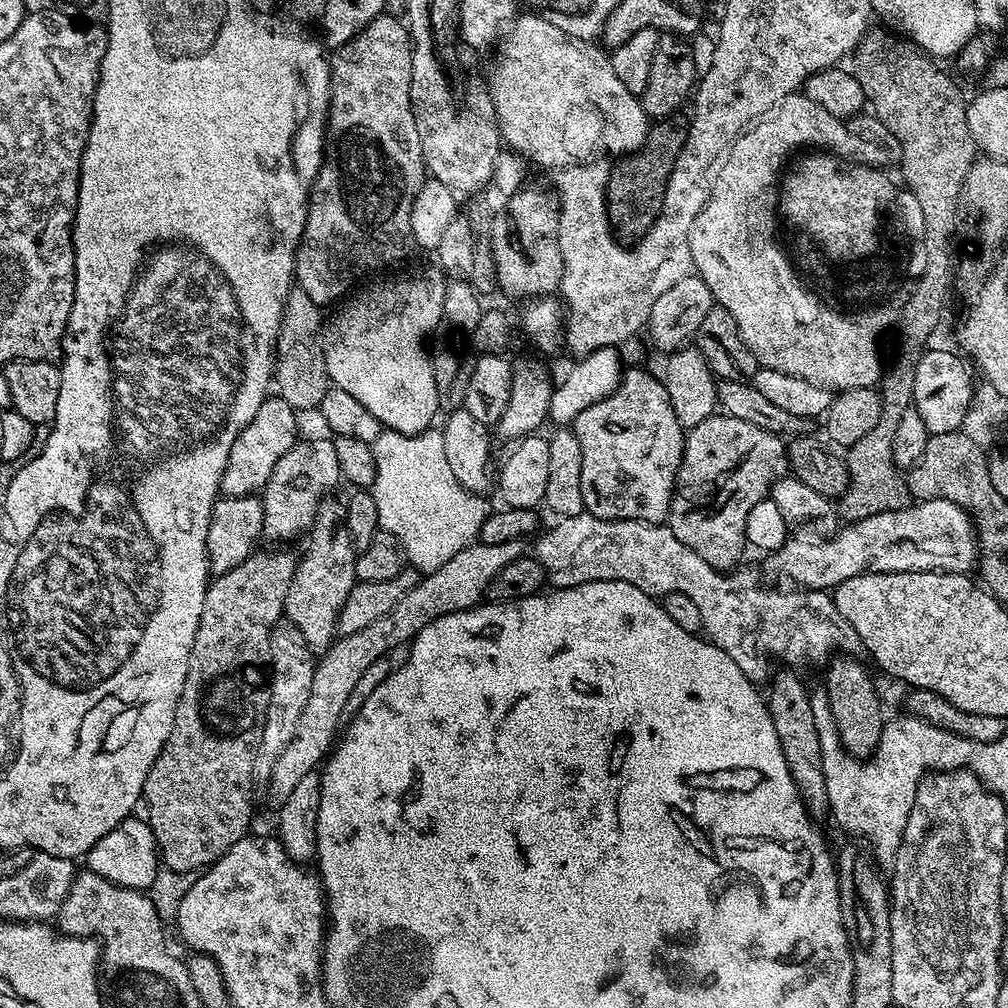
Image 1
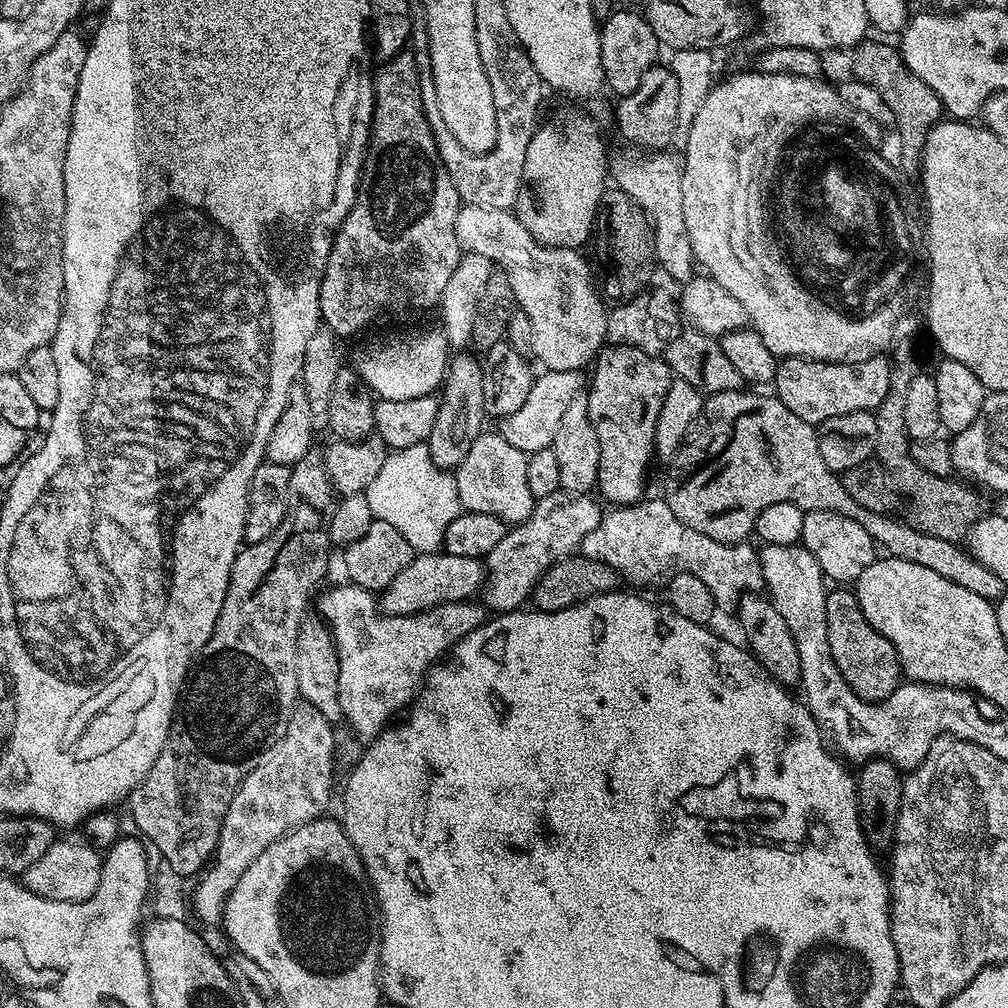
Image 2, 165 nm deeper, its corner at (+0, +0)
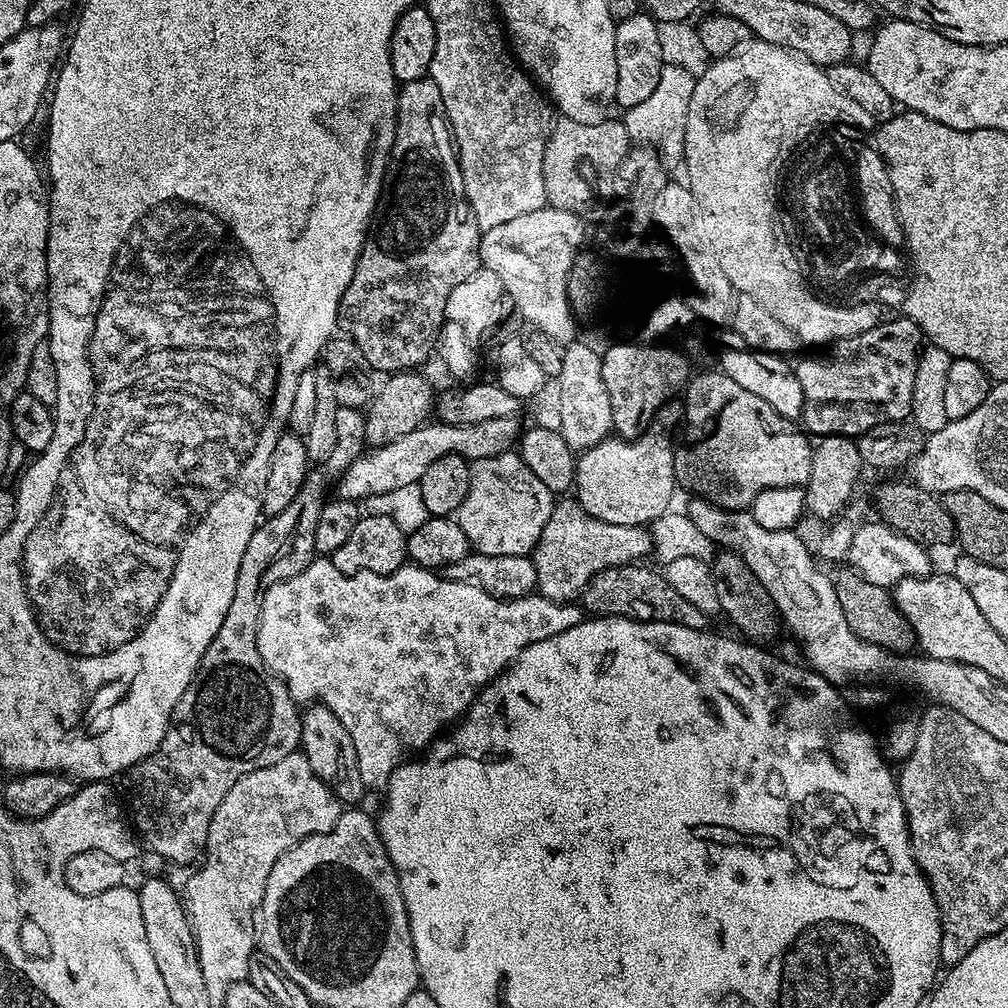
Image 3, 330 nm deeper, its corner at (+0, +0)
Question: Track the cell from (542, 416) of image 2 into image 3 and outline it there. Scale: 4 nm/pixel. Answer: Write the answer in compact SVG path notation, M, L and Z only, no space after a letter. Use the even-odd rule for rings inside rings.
M507 416L490 418L490 422L477 424L425 422L418 430L410 430L410 434L405 434L403 438L394 438L394 442L381 448L372 448L359 456L338 481L339 499L364 502L371 496L386 494L387 491L398 490L399 487L419 485L422 474L426 474L430 465L446 454L458 454L469 462L496 456L511 445L508 443L512 439L517 439L521 431L518 421L516 416Z

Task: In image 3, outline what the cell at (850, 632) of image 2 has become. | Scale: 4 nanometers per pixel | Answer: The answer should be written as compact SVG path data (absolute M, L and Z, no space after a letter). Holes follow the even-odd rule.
M844 566L840 573L835 573L834 583L838 603L842 605L842 614L846 614L850 630L854 630L860 640L893 654L908 654L917 647L914 630L898 610L893 593L889 589L874 586L874 582L866 582L866 578L862 578L862 574L858 574L850 566Z

